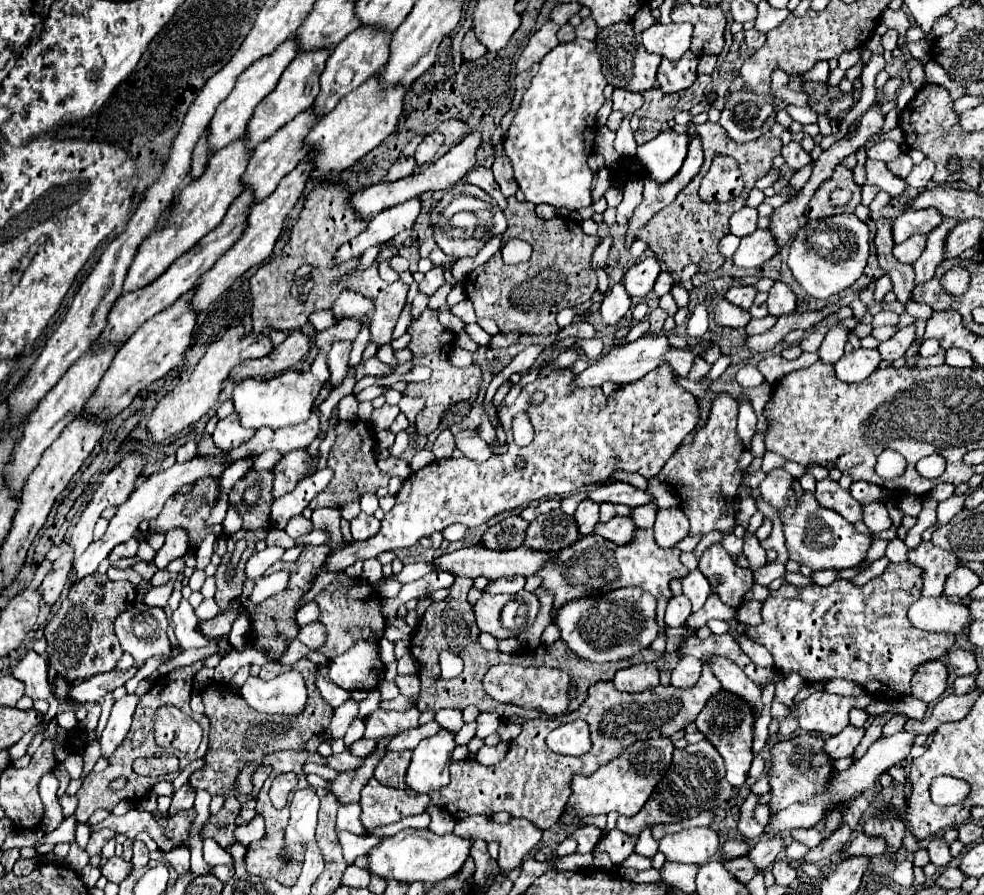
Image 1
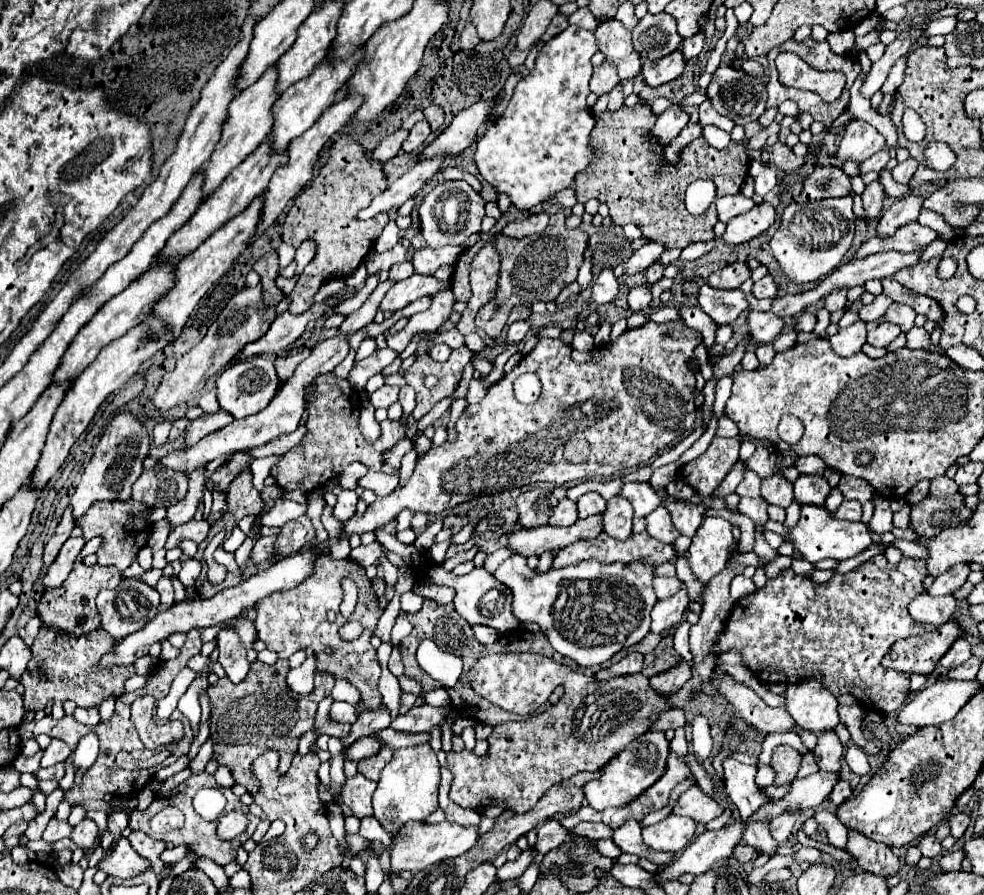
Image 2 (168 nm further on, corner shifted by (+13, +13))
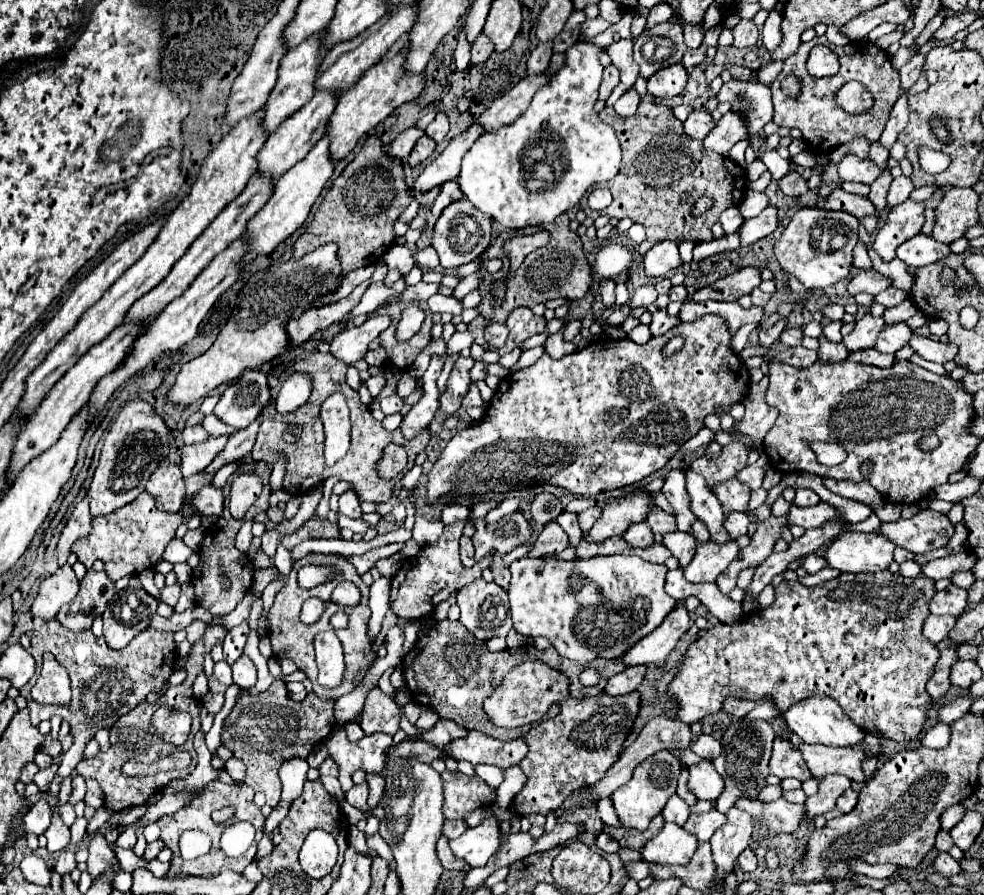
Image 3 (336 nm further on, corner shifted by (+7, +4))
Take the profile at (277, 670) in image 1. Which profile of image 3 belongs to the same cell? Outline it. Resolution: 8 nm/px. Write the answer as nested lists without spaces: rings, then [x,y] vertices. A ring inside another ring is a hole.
[[[275,679],[267,691],[257,695],[239,689],[235,707],[223,723],[221,741],[233,751],[233,757],[247,763],[245,783],[255,791],[265,793],[267,805],[275,807],[281,797],[281,765],[291,757],[307,757],[307,753],[313,751],[333,731],[333,727],[333,699],[319,699],[315,693],[309,693],[305,701],[295,703],[289,699],[283,679]],[[303,745],[309,747],[309,751],[303,751]]]

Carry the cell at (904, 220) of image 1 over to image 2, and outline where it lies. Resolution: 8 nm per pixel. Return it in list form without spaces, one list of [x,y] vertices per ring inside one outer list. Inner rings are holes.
[[[909,194],[901,200],[897,200],[889,210],[885,210],[879,218],[879,224],[877,224],[877,236],[879,238],[889,238],[895,234],[897,228],[917,220],[919,212],[921,212],[921,206],[923,206],[923,198],[921,196],[915,196],[915,194]]]

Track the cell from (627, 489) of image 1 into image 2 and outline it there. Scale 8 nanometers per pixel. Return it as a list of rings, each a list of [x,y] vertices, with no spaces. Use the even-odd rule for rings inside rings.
[[[625,484],[619,494],[633,504],[635,516],[647,516],[651,514],[651,510],[663,504],[661,498],[649,488],[649,484]]]

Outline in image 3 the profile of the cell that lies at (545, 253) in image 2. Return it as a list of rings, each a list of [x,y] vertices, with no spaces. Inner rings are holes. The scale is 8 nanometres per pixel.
[[[559,215],[559,219],[555,219],[555,223],[551,223],[551,241],[545,247],[529,253],[525,257],[525,261],[521,263],[521,267],[515,271],[515,275],[509,275],[510,263],[502,247],[504,242],[511,237],[509,233],[502,234],[492,245],[487,247],[485,255],[475,259],[477,265],[481,265],[483,261],[493,258],[499,258],[503,263],[502,269],[493,274],[480,270],[479,273],[482,278],[477,287],[482,295],[482,301],[477,305],[477,309],[487,319],[485,341],[495,349],[503,349],[503,345],[507,341],[505,321],[507,321],[507,315],[511,315],[511,311],[515,307],[535,307],[539,303],[547,303],[547,301],[557,299],[557,297],[565,297],[569,301],[579,301],[579,299],[585,297],[585,293],[591,287],[591,267],[589,267],[589,263],[585,259],[583,243],[581,243],[579,235],[569,229],[569,215]],[[504,278],[508,279],[507,299],[505,299],[503,307],[494,308],[491,298],[491,286],[498,279]]]

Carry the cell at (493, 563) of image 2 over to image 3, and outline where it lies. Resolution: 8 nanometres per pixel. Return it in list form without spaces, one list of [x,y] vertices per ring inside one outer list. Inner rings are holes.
[[[547,523],[547,527],[539,533],[537,541],[533,543],[531,551],[527,557],[541,557],[547,553],[561,553],[563,549],[567,549],[567,533],[561,529],[559,523]]]

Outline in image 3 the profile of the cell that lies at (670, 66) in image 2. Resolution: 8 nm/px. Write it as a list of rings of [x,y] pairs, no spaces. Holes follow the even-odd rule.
[[[679,63],[675,67],[665,67],[663,71],[657,71],[647,81],[647,91],[655,99],[671,99],[679,95],[687,85],[687,71]]]

